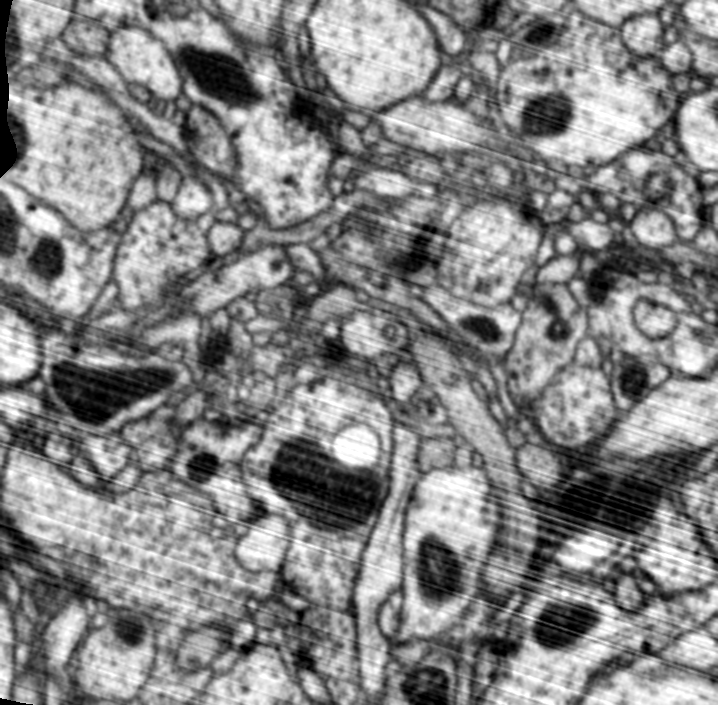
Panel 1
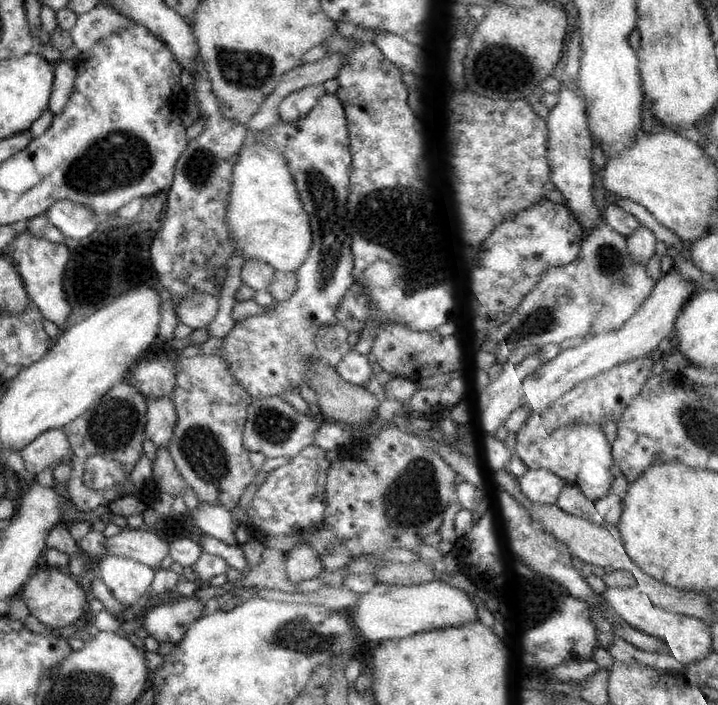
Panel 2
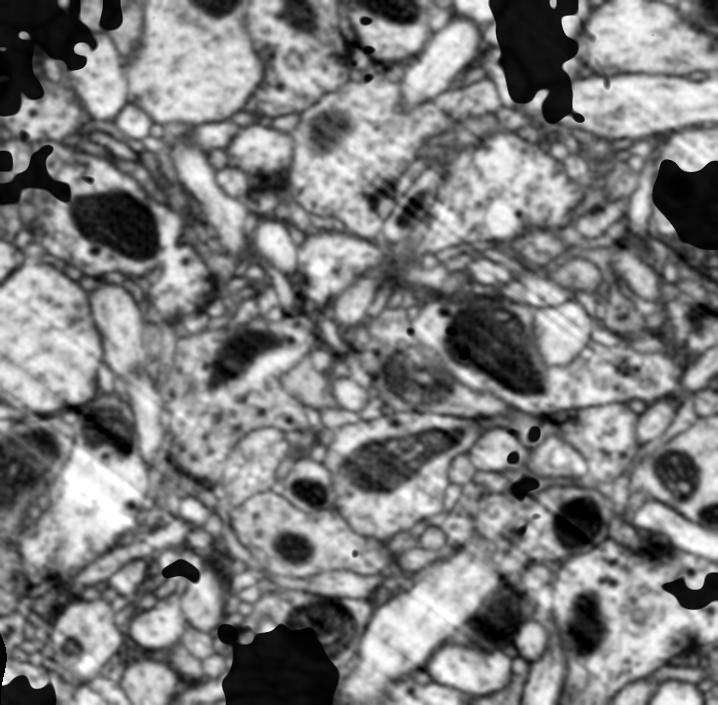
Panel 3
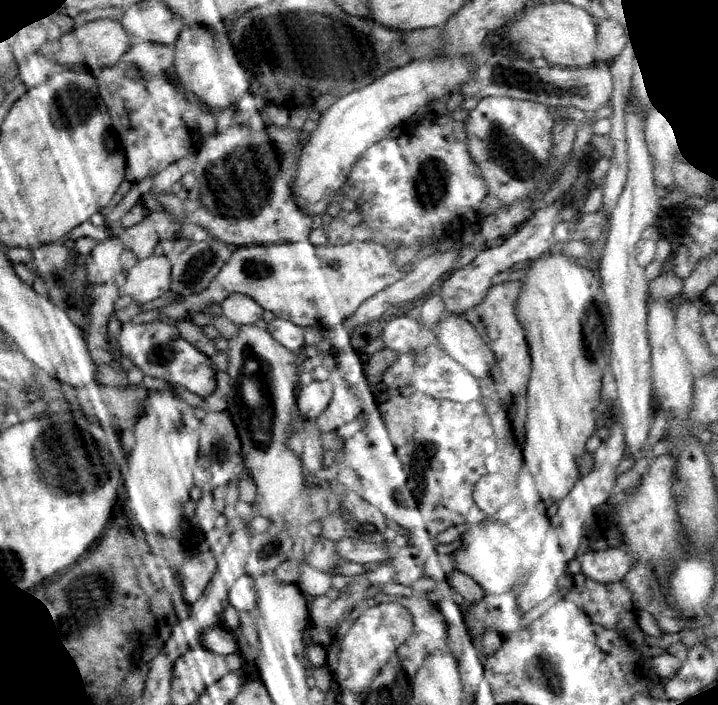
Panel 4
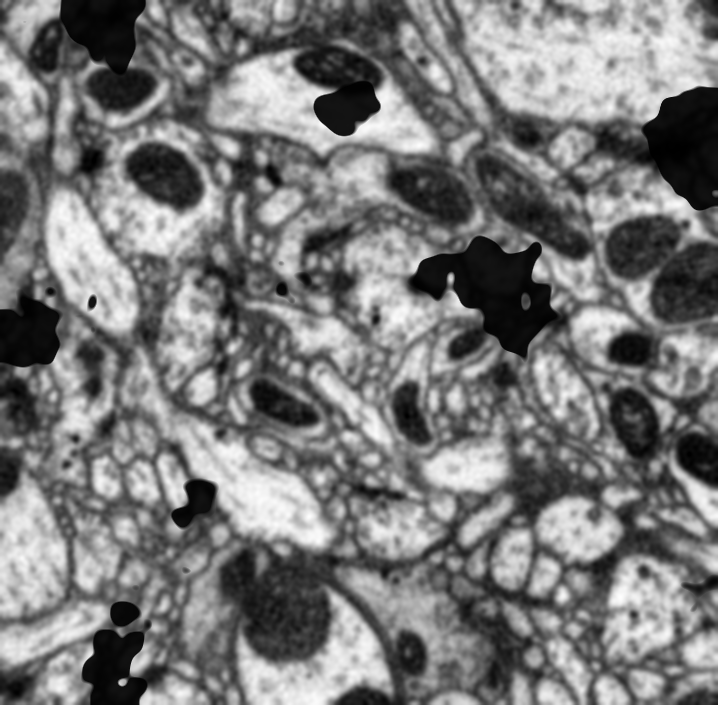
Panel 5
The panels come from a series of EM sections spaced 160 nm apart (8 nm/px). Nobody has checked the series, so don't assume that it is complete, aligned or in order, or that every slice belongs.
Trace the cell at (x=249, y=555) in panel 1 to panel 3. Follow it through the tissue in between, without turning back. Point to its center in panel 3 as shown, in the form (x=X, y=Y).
(x=560, y=335)

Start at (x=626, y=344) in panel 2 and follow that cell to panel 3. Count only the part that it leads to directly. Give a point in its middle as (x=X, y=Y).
(x=448, y=53)

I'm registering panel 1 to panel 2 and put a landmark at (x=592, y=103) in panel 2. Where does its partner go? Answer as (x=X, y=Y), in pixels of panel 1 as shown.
(x=69, y=580)

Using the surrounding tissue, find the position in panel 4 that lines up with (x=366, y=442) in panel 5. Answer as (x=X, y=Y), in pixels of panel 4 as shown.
(x=254, y=486)

